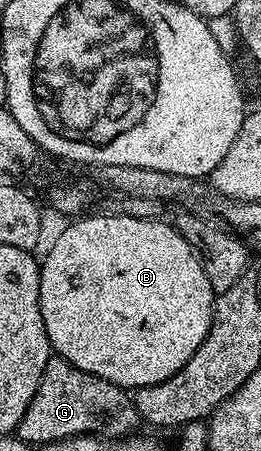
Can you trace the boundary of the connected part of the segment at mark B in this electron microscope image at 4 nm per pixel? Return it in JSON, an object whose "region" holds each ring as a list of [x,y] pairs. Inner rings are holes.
{"region":[[[118,212],[103,213],[100,217],[80,216],[72,225],[67,225],[55,237],[51,250],[41,257],[39,267],[39,306],[41,307],[41,319],[45,323],[45,335],[49,339],[54,356],[63,357],[73,367],[77,367],[86,373],[97,375],[114,385],[121,385],[128,391],[134,391],[161,383],[169,379],[201,347],[201,343],[207,338],[211,329],[211,310],[215,304],[216,294],[211,291],[209,279],[205,279],[205,271],[201,267],[199,257],[185,243],[185,239],[175,230],[174,224],[163,222],[163,219],[152,219],[150,217],[125,217]]]}

